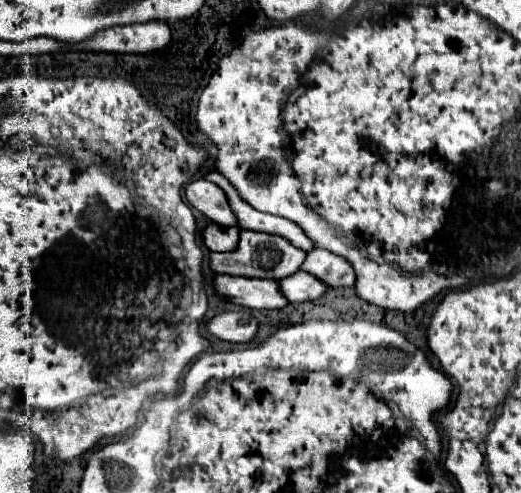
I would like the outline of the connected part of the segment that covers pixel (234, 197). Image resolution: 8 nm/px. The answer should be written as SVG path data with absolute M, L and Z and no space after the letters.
M216 170L208 172L204 176L206 180L214 182L216 186L220 186L228 198L228 204L236 216L236 228L240 230L254 230L254 232L266 232L266 234L276 234L286 238L292 246L310 252L310 240L306 238L306 234L302 234L302 230L298 230L298 226L294 226L294 222L286 222L286 218L278 218L272 214L262 214L258 210L254 210L250 204L242 202L242 198L238 198L238 192L230 186L230 182L218 174Z

